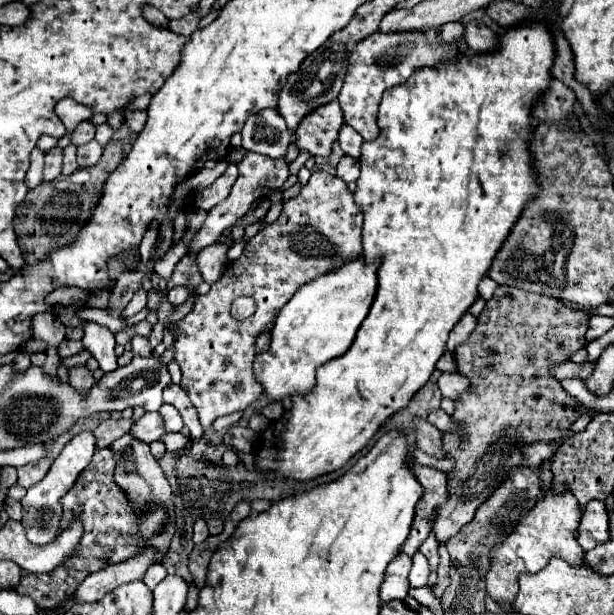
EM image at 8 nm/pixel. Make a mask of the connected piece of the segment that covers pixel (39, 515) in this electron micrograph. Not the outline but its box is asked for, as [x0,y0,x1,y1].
[21,433,95,545]

